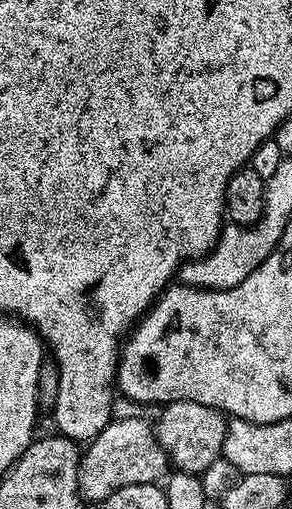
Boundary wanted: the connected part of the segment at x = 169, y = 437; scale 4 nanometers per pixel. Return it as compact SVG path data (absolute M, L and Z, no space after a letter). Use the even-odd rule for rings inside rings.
M172 401L163 409L166 410L156 420L156 432L158 442L169 458L169 464L175 470L201 475L205 469L212 467L217 457L222 456L227 418L221 409L191 401Z

